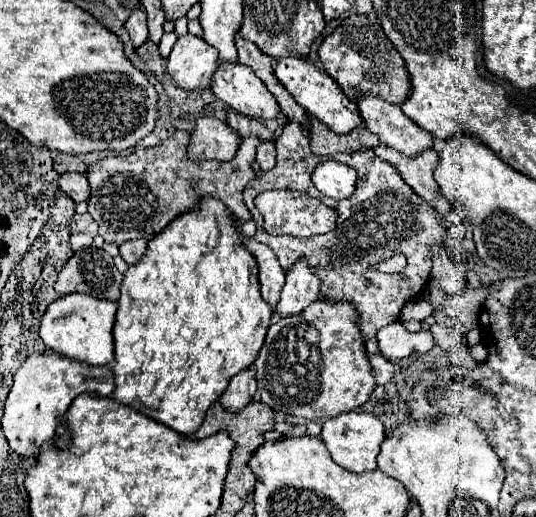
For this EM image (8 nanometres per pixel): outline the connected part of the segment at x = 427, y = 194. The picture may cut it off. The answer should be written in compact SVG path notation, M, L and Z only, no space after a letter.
M380 145L374 149L374 153L390 163L400 177L414 189L414 193L418 197L422 197L428 205L432 205L440 215L448 215L452 211L452 205L448 203L446 197L442 197L438 183L434 181L434 169L438 165L438 155L434 149L424 151L422 155L418 155L416 159L410 159L398 151L394 151L392 147Z

